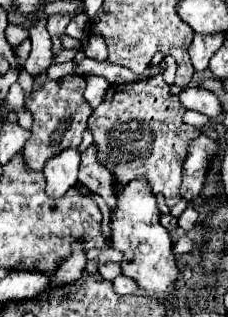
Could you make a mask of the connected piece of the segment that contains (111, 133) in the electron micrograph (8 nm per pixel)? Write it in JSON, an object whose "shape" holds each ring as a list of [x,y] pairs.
{"shape":[[[163,77],[141,79],[135,83],[111,85],[105,93],[103,103],[93,111],[87,127],[93,133],[97,147],[97,157],[103,167],[107,167],[119,185],[135,177],[149,181],[153,193],[161,193],[169,207],[179,203],[181,171],[187,157],[189,143],[201,135],[201,129],[189,127],[183,123],[185,109],[179,103],[179,97],[169,91],[163,83]]]}

